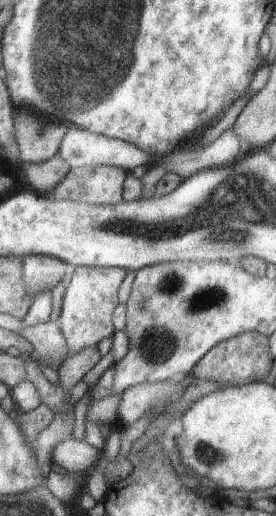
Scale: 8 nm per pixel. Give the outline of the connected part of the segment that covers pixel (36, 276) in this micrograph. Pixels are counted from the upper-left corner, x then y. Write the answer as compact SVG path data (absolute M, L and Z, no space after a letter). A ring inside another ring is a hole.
M25 255L22 261L24 287L32 298L44 289L52 290L60 281L65 280L66 273L74 273L75 269L66 261L50 255Z

